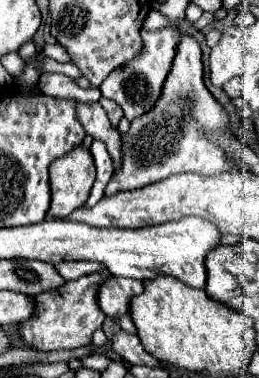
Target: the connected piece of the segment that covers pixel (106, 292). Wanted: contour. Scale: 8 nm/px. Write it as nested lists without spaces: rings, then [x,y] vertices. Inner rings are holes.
[[[109,277],[99,289],[99,305],[107,317],[115,319],[129,313],[129,303],[135,295],[143,293],[143,281],[125,279],[125,277]]]

